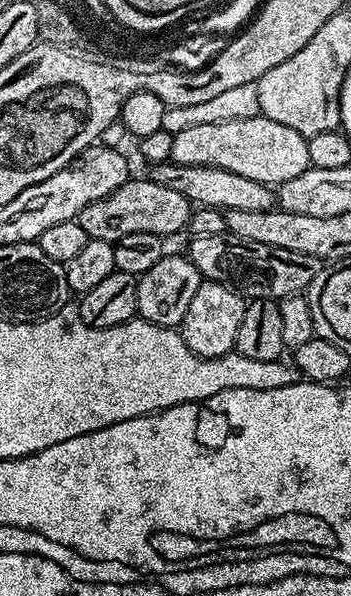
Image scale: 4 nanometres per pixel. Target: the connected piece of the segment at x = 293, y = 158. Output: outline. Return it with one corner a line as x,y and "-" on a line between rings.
259,115
231,122
207,122
207,126
187,126
187,130
174,132
171,161
183,166
226,168
243,174
243,178
255,178
260,184
279,186
311,166
307,158
308,145
308,139
291,130
291,126

